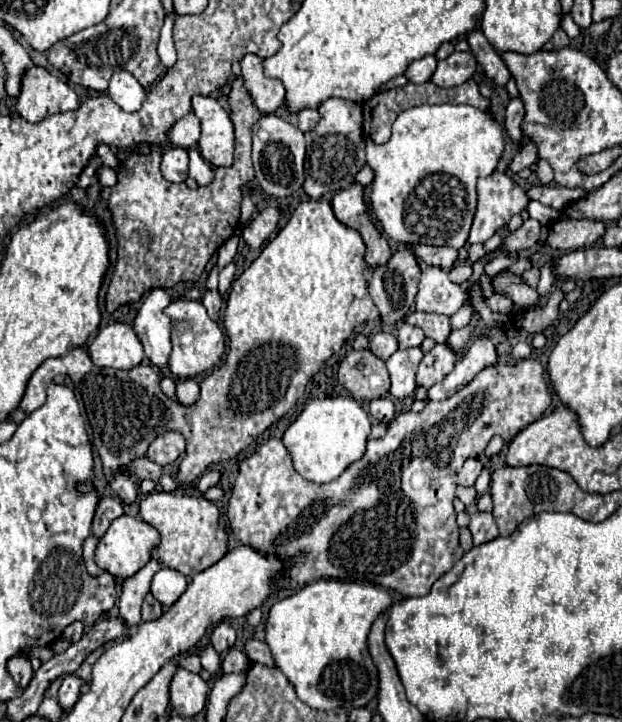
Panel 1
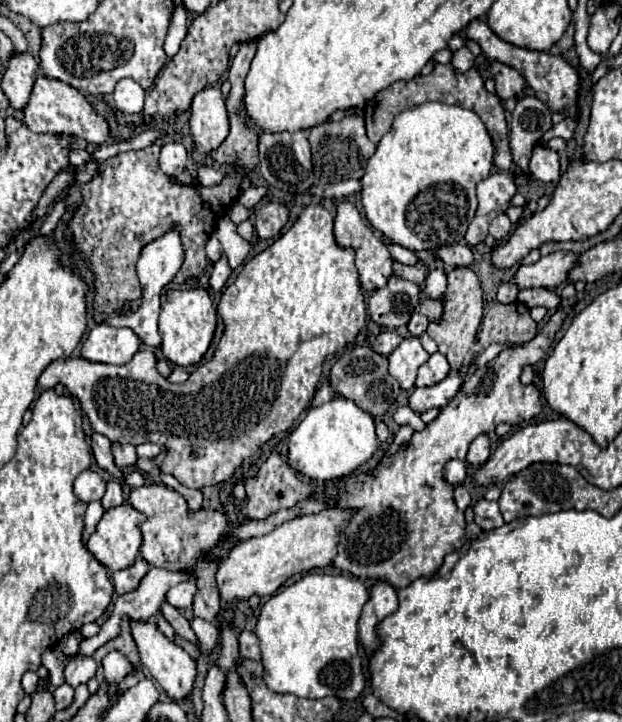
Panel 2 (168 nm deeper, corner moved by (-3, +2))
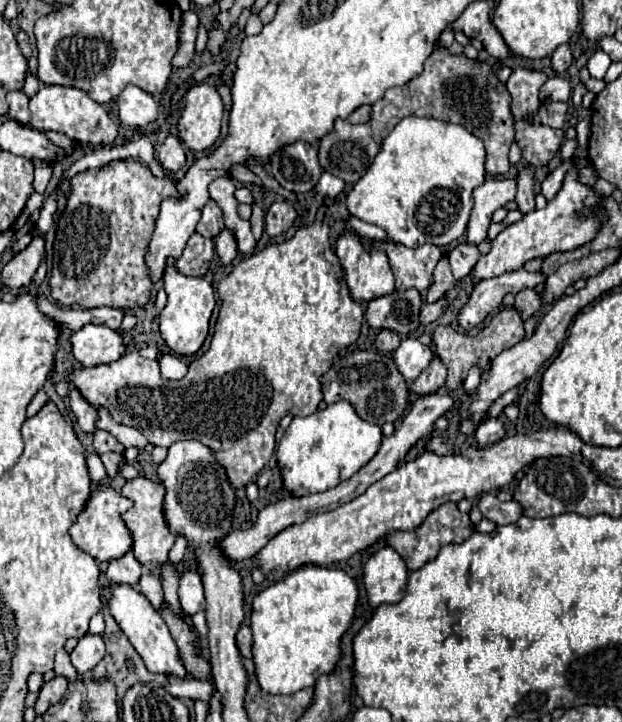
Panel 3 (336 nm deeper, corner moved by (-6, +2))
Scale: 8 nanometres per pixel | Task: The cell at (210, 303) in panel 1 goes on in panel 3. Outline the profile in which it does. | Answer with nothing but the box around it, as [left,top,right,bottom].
[215,230,237,266]

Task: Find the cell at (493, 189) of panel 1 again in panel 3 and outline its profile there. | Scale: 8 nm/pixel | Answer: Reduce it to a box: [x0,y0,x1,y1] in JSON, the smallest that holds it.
[467,178,515,244]

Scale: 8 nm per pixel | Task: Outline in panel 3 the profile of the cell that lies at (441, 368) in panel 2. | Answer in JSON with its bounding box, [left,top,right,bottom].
[413,358,447,394]

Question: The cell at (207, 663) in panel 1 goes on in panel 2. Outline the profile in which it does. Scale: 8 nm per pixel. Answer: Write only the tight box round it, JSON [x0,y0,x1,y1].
[190,618,218,652]

